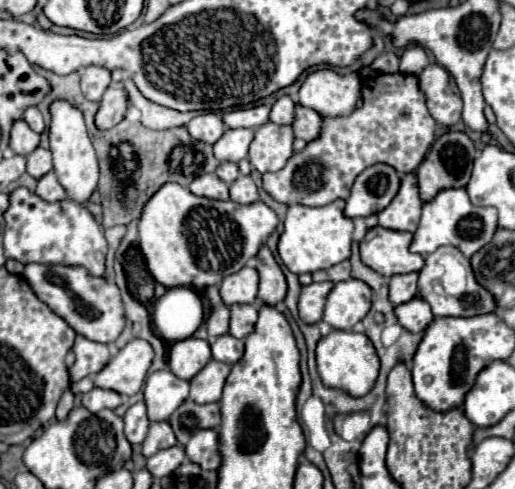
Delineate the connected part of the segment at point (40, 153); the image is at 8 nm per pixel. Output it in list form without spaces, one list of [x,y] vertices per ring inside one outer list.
[[[37,146],[31,154],[25,156],[27,158],[27,172],[33,176],[33,178],[41,178],[43,174],[47,174],[53,164],[51,164],[51,152],[47,148],[41,148]]]

